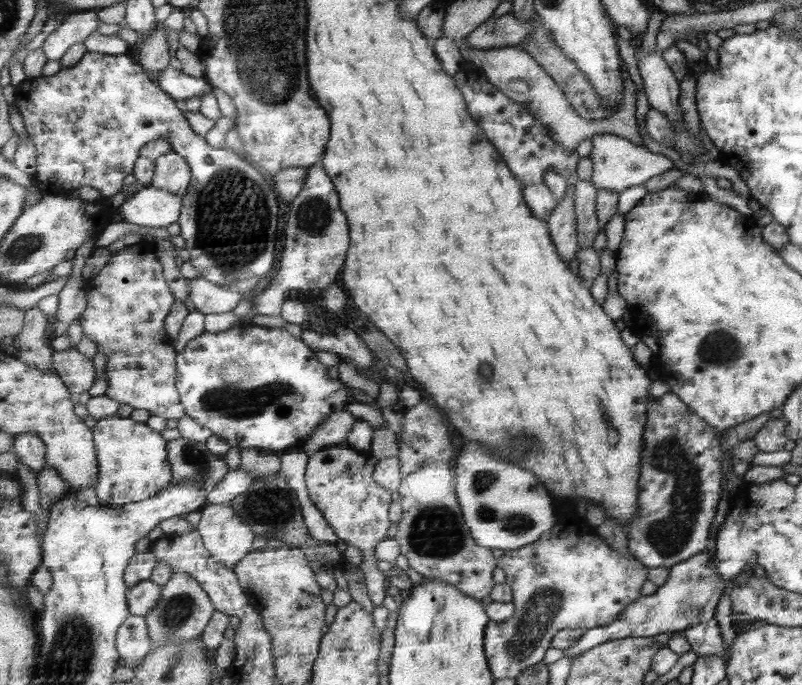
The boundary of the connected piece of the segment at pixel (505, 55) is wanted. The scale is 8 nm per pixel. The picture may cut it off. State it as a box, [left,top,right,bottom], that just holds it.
[467,47,643,151]

